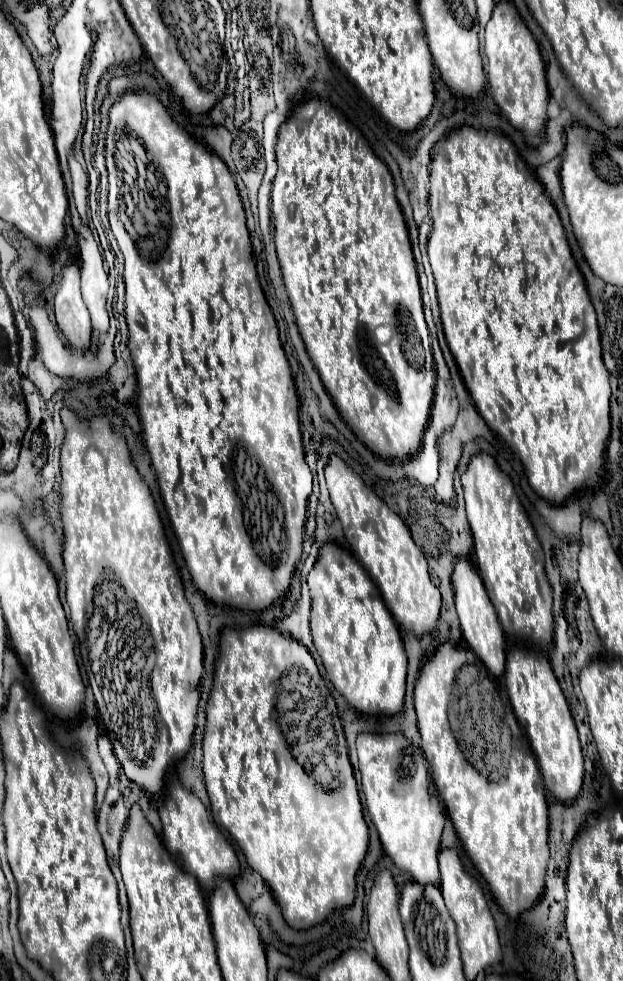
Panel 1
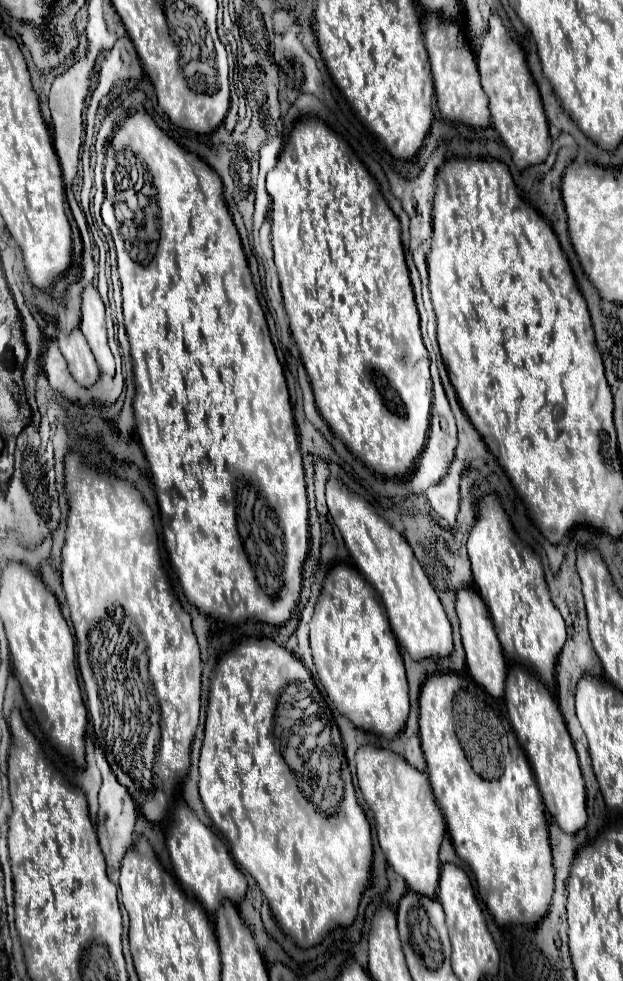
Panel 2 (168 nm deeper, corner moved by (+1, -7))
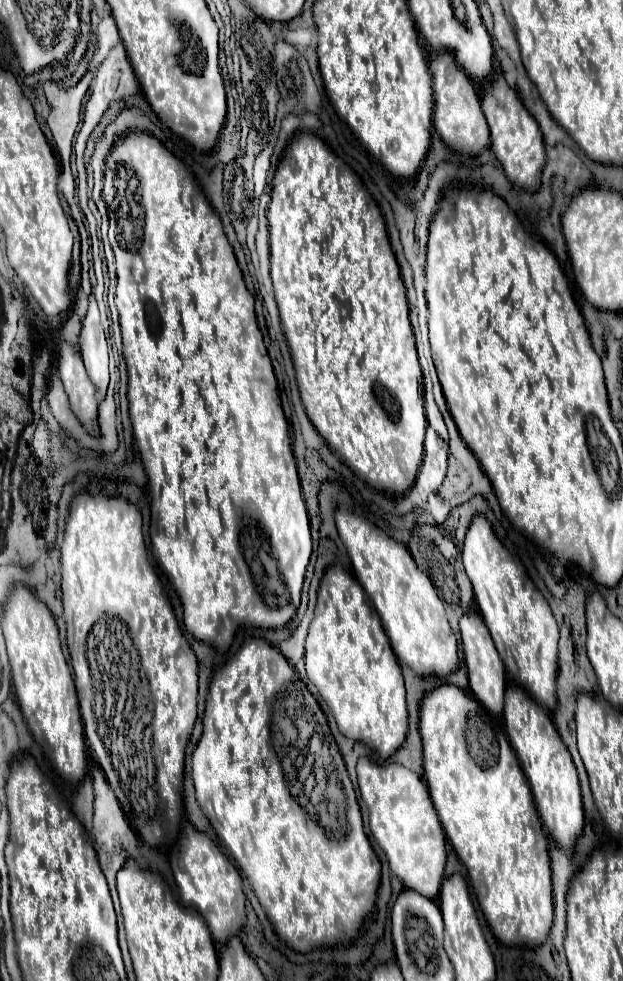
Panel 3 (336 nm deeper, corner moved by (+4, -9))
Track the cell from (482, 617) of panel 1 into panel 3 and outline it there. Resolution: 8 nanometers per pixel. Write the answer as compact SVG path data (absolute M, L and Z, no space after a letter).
M469 610L467 614L461 616L459 620L461 628L461 640L463 640L463 652L465 652L465 664L469 672L469 686L475 694L475 698L491 712L491 714L501 714L503 710L503 692L505 692L505 666L493 646L491 634L479 616L477 610Z

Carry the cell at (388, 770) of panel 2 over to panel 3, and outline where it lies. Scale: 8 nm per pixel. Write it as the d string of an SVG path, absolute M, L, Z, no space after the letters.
M361 758L357 778L361 798L369 808L371 834L385 852L393 874L399 876L405 888L435 898L443 882L447 840L421 776L401 764L379 766L369 758Z

